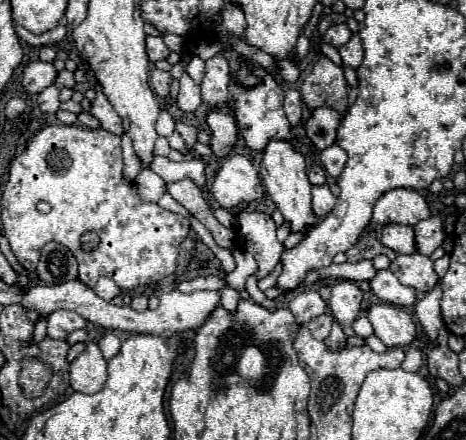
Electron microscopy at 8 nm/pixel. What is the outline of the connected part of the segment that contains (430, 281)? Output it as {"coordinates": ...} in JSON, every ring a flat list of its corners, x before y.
{"coordinates":[[420,253,398,255,392,261,390,271,398,277,400,283,414,287,418,293,432,291,436,287,436,283,440,281,440,275,434,271,432,259,426,255,420,255]]}

